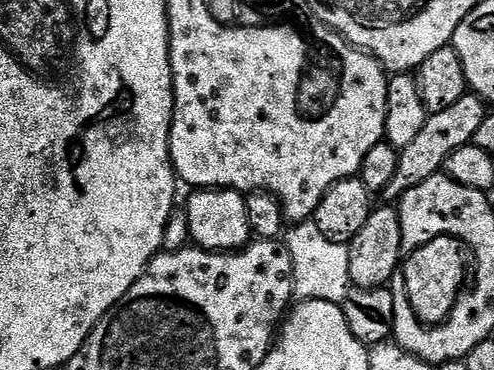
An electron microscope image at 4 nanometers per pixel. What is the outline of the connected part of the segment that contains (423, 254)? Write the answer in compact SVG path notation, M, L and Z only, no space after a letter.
M437 236L423 247L412 250L401 267L402 286L407 291L408 305L424 325L436 327L449 317L464 290L467 267L471 265L469 249L461 240Z

